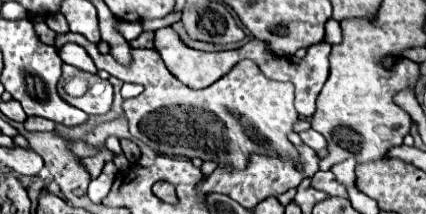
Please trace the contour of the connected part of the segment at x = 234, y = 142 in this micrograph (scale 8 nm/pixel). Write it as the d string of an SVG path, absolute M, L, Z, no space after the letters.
M64 32L64 34L56 34L54 38L56 48L62 48L68 42L80 44L88 52L88 56L94 60L98 70L106 70L108 74L120 78L122 82L142 84L144 91L136 98L124 100L122 108L130 122L130 134L150 144L160 154L200 158L204 162L212 160L218 166L232 166L236 170L240 168L244 170L244 166L248 164L248 154L292 154L292 158L296 158L296 146L288 140L288 134L292 132L292 126L298 120L298 112L294 108L294 86L290 82L268 80L252 60L240 60L224 78L216 80L208 88L190 90L176 76L170 74L170 70L164 66L164 60L160 58L156 50L148 50L148 48L134 50L132 66L122 66L110 54L100 54L96 44L86 40L82 34Z

